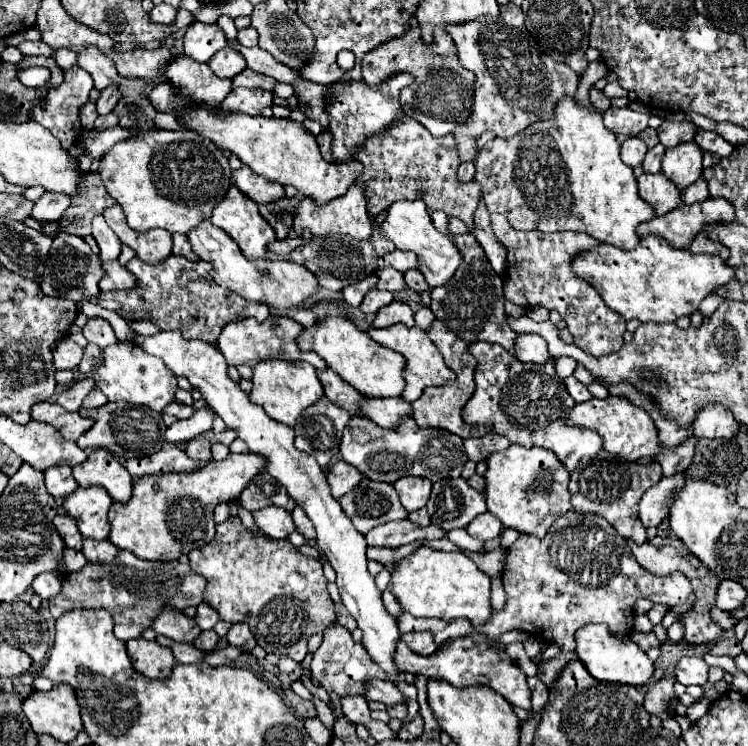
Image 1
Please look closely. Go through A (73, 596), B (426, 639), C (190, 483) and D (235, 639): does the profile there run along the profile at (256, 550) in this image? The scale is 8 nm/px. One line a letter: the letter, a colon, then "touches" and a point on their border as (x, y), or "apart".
A: touches (202, 577)
B: apart
C: touches (205, 543)
D: touches (249, 628)

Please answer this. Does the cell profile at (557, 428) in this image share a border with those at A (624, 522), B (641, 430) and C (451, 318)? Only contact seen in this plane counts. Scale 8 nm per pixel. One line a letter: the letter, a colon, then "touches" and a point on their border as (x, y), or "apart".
A: touches (585, 456)
B: touches (584, 427)
C: touches (494, 343)

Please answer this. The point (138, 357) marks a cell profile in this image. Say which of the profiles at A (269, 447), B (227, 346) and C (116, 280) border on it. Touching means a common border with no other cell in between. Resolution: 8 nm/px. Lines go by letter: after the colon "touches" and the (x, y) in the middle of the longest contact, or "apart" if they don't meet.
A: touches (155, 355)
B: apart
C: apart

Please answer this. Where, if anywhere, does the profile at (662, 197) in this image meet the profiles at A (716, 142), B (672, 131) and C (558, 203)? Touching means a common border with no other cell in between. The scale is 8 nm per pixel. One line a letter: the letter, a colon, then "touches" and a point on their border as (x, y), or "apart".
A: apart
B: apart
C: touches (644, 199)

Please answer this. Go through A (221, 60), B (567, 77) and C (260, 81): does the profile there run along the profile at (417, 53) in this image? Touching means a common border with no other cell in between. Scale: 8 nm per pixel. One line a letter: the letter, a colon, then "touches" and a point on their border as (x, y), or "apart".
A: apart
B: touches (467, 70)
C: apart

